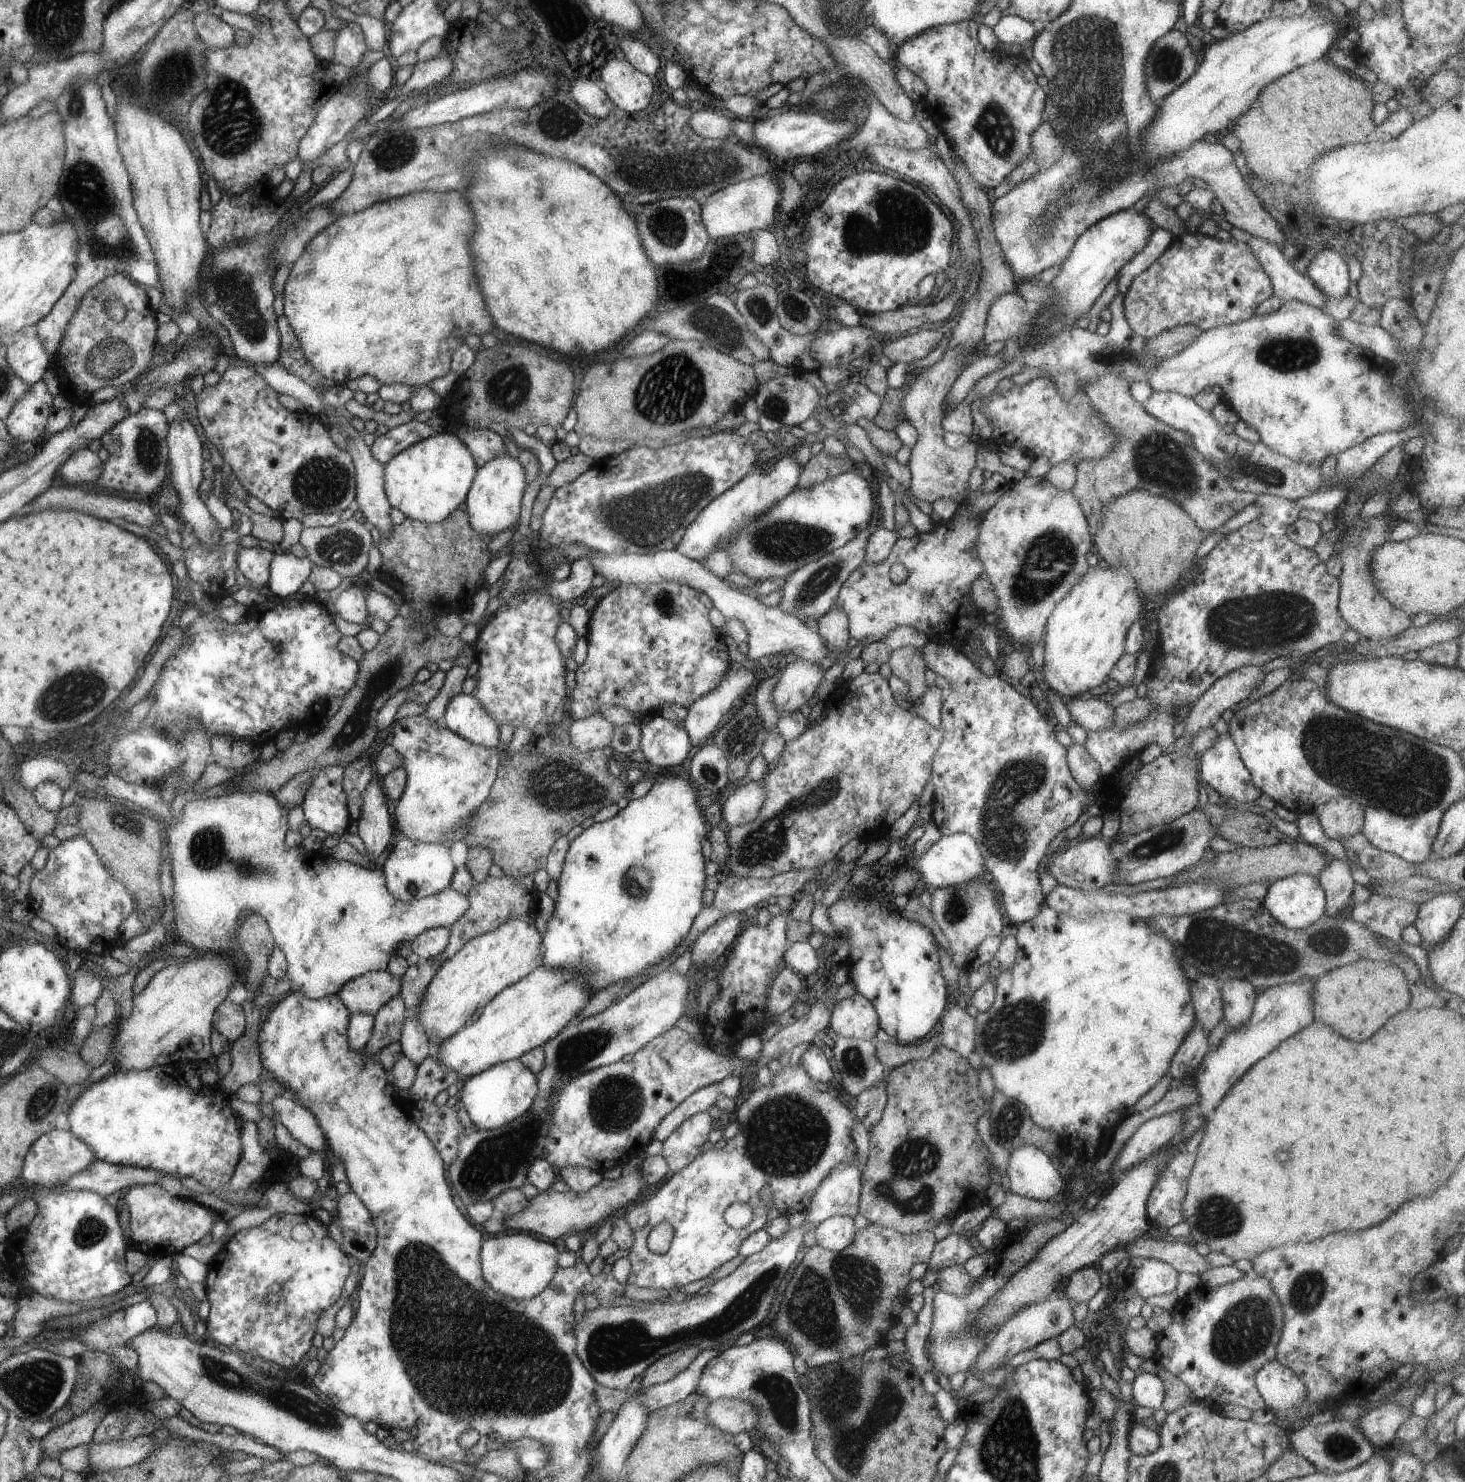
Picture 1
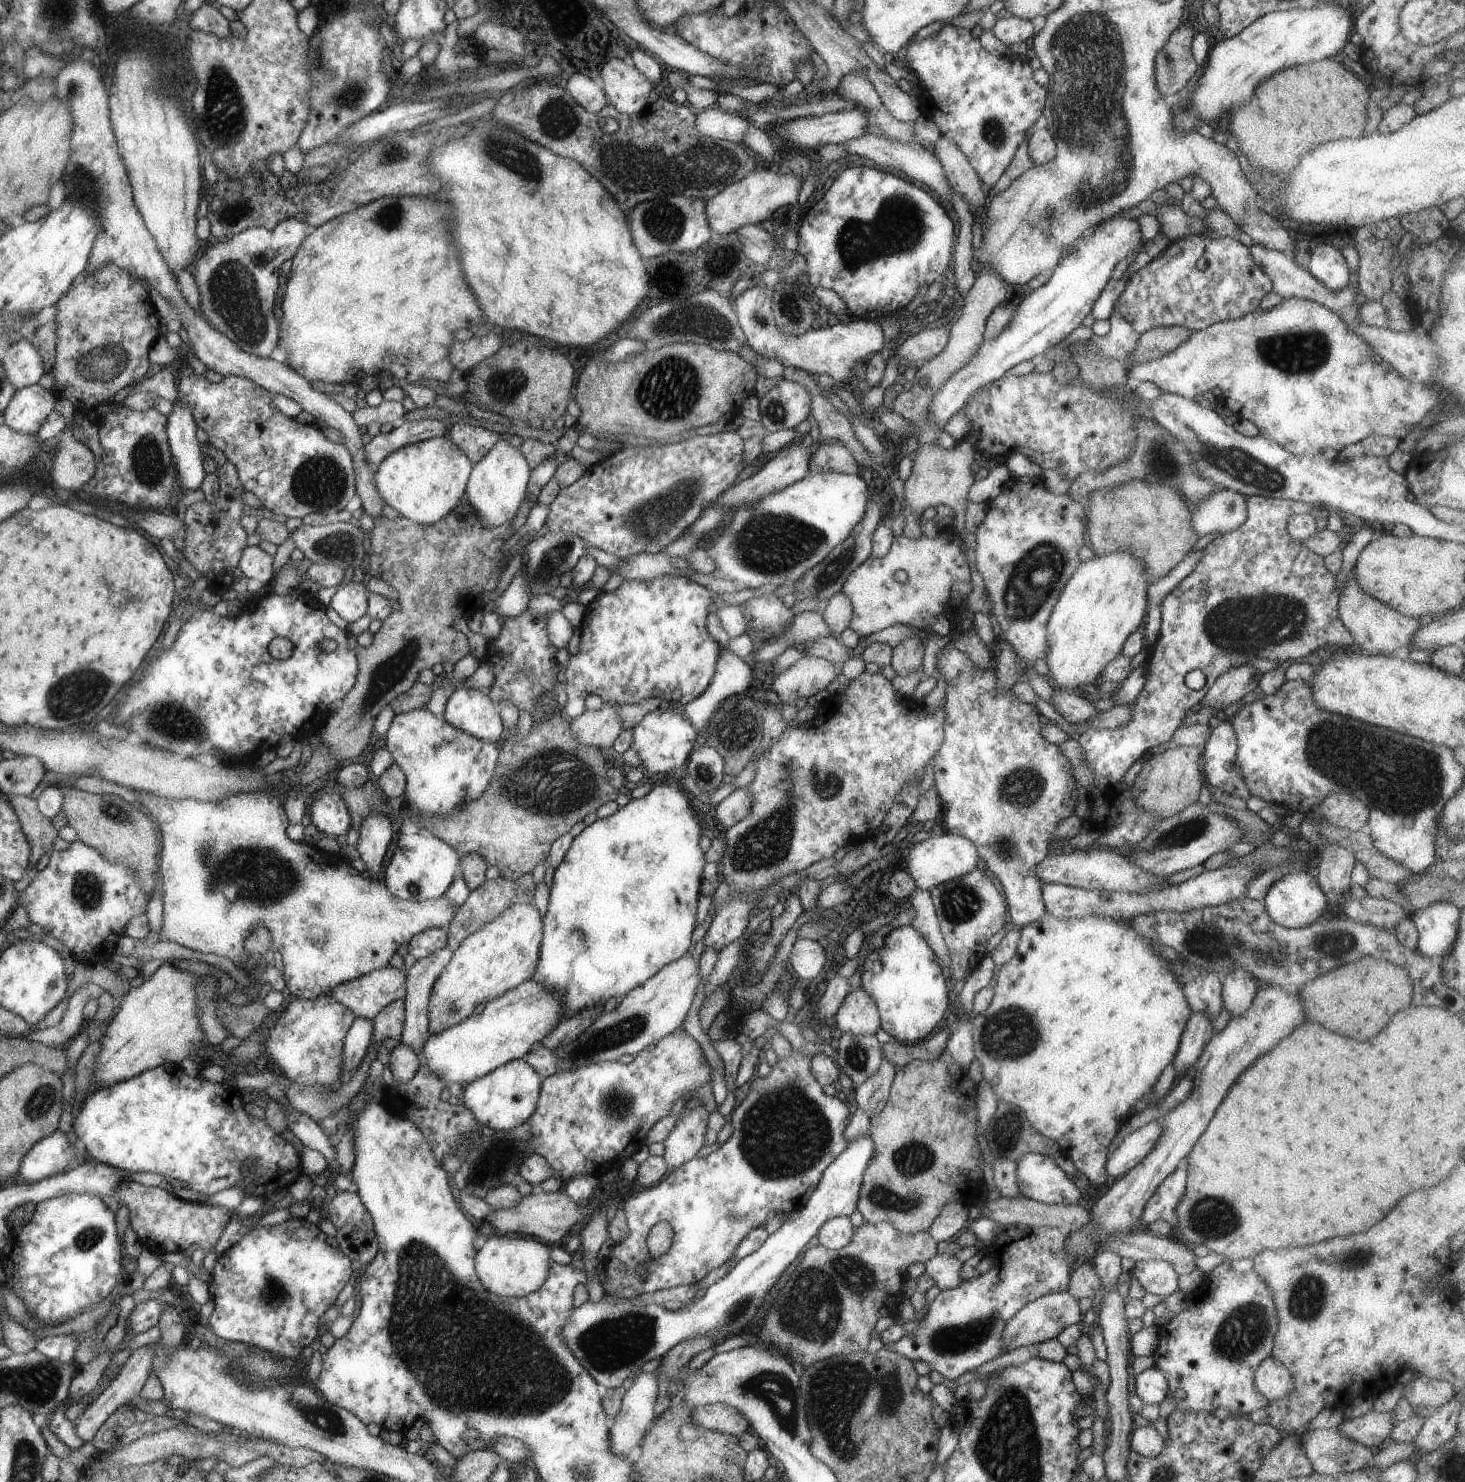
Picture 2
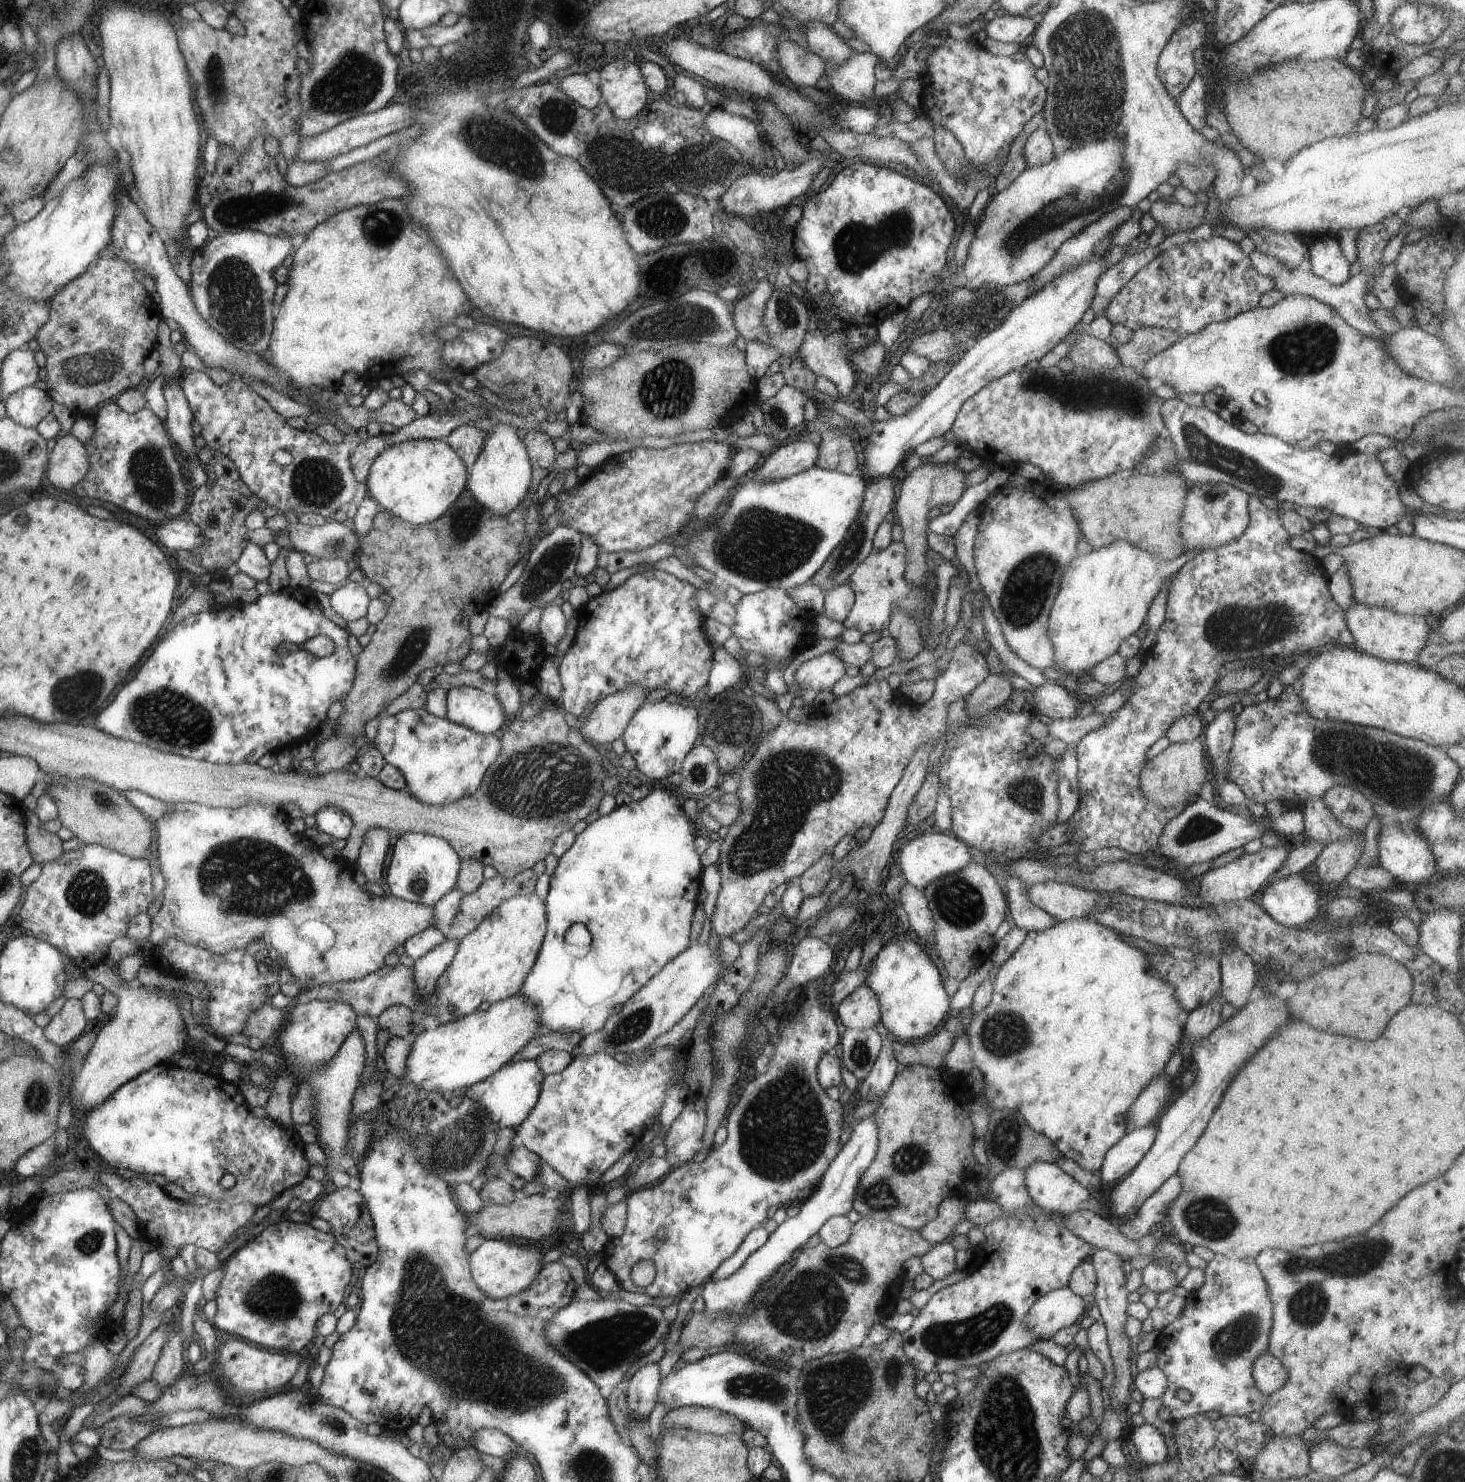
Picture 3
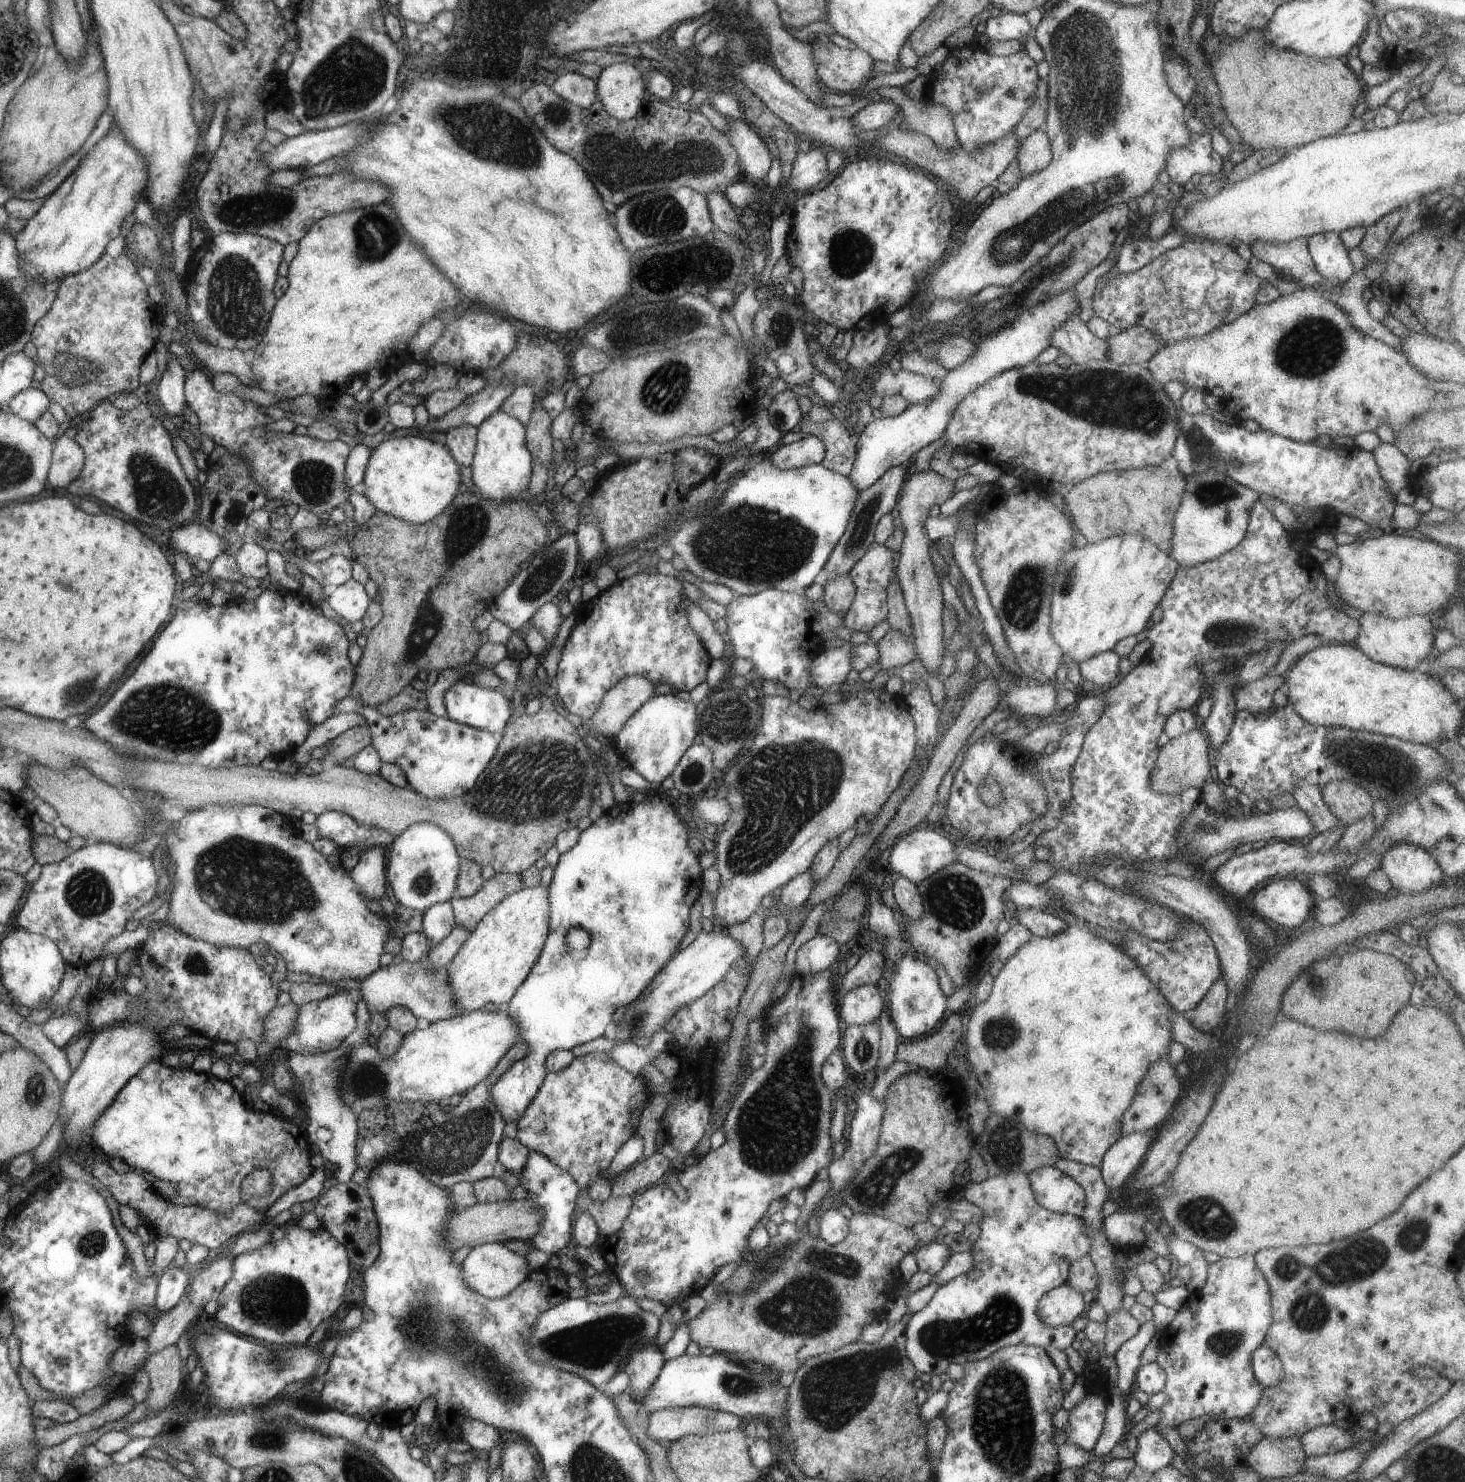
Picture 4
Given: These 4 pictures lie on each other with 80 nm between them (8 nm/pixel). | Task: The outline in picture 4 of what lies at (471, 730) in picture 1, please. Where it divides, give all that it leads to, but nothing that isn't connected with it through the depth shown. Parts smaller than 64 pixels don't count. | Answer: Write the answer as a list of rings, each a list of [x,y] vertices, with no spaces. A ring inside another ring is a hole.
[[[464,680],[448,688],[444,706],[449,720],[492,733],[502,730],[512,716],[512,706],[504,692],[486,690]]]

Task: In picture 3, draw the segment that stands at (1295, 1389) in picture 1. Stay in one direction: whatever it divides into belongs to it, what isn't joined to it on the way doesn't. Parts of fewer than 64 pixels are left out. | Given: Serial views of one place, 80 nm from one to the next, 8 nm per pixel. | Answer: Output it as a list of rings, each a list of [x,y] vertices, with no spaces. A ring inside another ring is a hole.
[[[1262,1352],[1253,1366],[1253,1379],[1256,1388],[1265,1395],[1270,1395],[1280,1390],[1288,1380],[1287,1370],[1274,1358],[1270,1352]]]

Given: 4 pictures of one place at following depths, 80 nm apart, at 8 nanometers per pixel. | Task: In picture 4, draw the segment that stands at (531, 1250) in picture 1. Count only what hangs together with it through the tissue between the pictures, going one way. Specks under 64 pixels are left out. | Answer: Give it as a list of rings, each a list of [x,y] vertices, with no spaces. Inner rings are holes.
[[[486,1243],[474,1247],[466,1260],[462,1262],[465,1284],[480,1293],[482,1297],[489,1299],[500,1299],[510,1295],[514,1288],[519,1288],[532,1274],[525,1256],[520,1256],[506,1248],[504,1243]]]

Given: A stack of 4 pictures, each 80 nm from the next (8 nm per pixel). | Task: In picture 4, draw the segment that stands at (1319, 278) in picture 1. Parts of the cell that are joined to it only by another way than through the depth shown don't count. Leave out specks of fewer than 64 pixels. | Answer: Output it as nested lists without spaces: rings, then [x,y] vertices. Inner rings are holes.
[[[1338,233],[1316,234],[1307,240],[1316,277],[1347,282],[1356,271]]]

